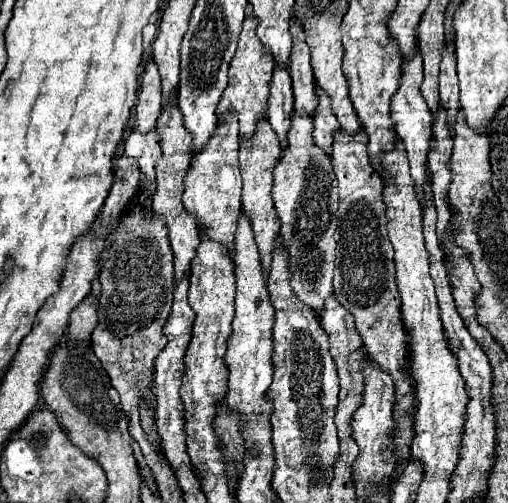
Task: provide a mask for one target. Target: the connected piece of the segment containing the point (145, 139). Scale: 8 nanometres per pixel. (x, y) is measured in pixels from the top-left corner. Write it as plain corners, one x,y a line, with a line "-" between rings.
132,132
126,142
124,142
124,154
130,158
138,160
140,172
146,174
148,182
156,180
154,174
154,166
158,162
158,158
162,156
160,152
160,142
158,142
158,134
156,132

